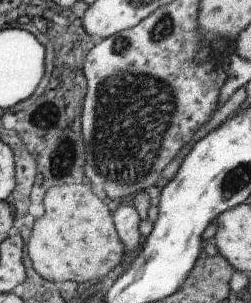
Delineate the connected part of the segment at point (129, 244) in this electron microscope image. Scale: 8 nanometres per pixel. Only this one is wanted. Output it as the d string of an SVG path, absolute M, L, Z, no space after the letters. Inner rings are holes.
M126 201L113 206L119 208L114 213L114 224L118 237L124 245L124 251L135 255L139 249L142 249L144 240L139 232L139 213Z

